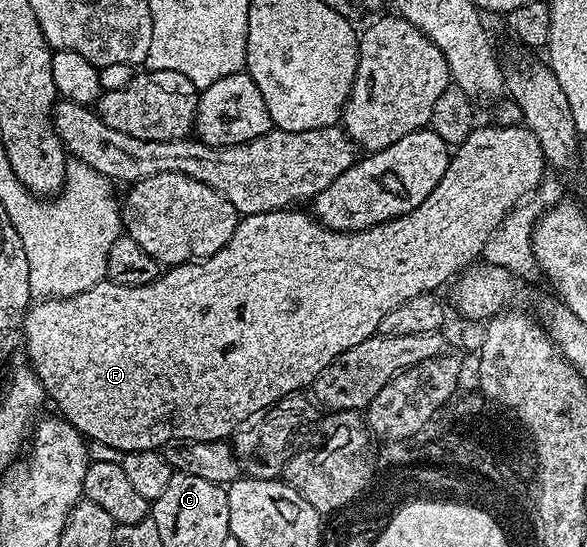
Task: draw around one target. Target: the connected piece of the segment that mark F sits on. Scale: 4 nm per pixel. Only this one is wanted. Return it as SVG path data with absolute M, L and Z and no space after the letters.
M525 124L489 125L475 125L469 136L451 153L448 168L444 176L440 176L440 184L432 188L428 200L424 200L420 208L399 218L363 230L330 230L322 225L313 213L306 211L305 214L304 211L298 210L302 208L247 214L239 217L228 244L224 244L220 252L197 262L186 262L182 266L163 269L158 278L148 284L121 286L103 280L76 296L35 301L26 311L20 330L24 338L26 334L26 354L30 357L28 365L38 377L38 383L42 385L45 397L49 401L50 398L54 401L54 406L58 409L55 411L67 422L72 423L83 438L90 442L108 444L108 448L116 448L123 452L157 450L167 446L169 442L221 442L229 439L238 430L241 422L248 420L248 416L274 406L280 399L290 394L305 391L314 379L320 376L320 372L324 372L324 368L328 368L328 364L332 364L332 360L340 356L340 352L348 352L348 348L356 348L360 340L368 340L373 334L377 334L380 320L384 320L384 316L388 316L388 312L392 312L396 304L404 304L404 300L412 300L412 296L441 291L440 288L446 281L449 283L451 279L483 257L488 240L494 235L499 224L505 220L506 213L531 192L537 190L539 182L544 177L540 140L532 136L532 132Z

